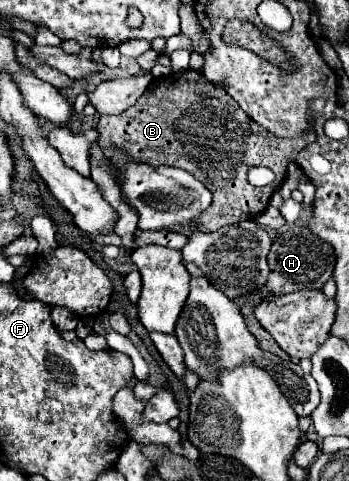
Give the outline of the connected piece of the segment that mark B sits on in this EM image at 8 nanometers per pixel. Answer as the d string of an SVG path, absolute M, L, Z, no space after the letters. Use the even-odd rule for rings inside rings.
M191 70L153 80L129 110L119 116L101 116L97 132L97 142L103 146L105 154L107 146L111 146L123 150L127 160L149 166L177 166L201 180L213 192L213 204L193 220L193 226L201 232L217 232L223 226L257 218L269 206L271 194L285 180L287 166L297 158L299 148L315 140L313 130L299 138L273 136L263 126L249 120L241 106L221 88L209 82L191 88ZM197 90L209 92L213 98L201 102L195 94ZM253 166L271 168L277 174L275 182L265 188L253 188L247 182L247 170Z

